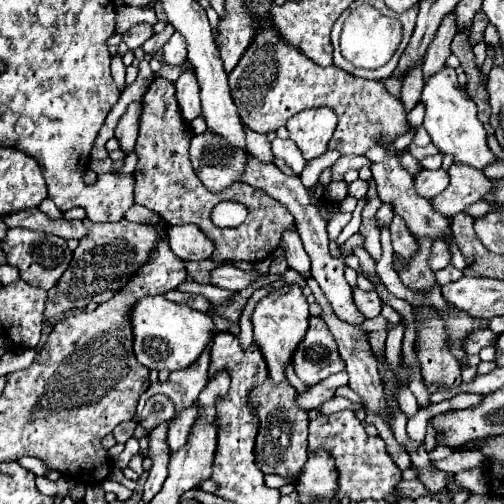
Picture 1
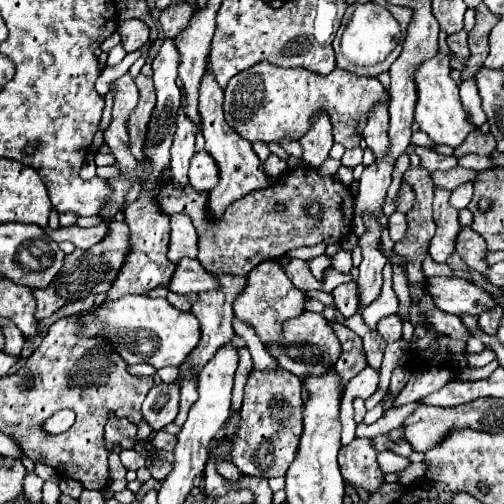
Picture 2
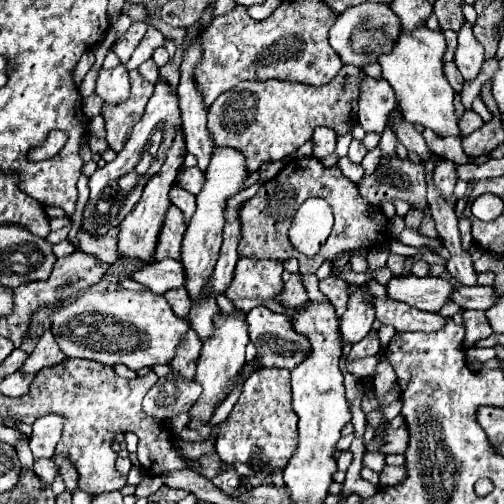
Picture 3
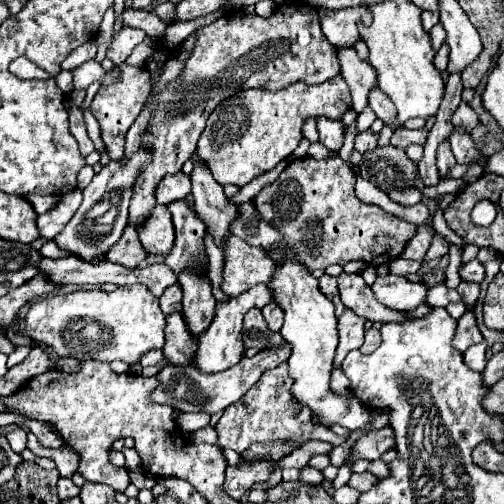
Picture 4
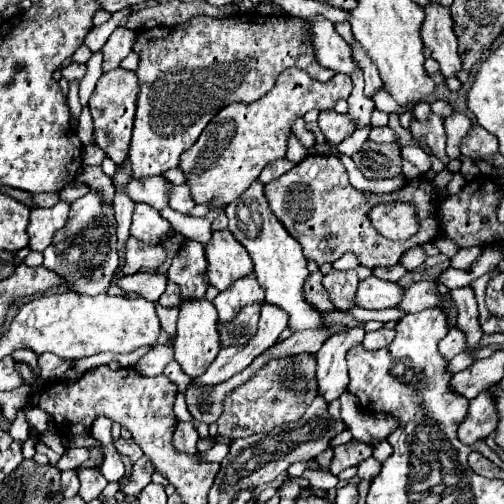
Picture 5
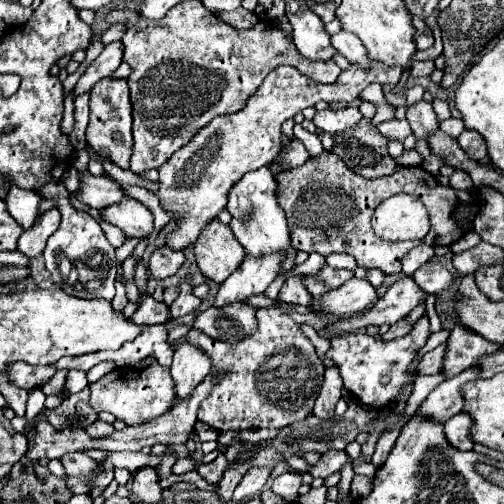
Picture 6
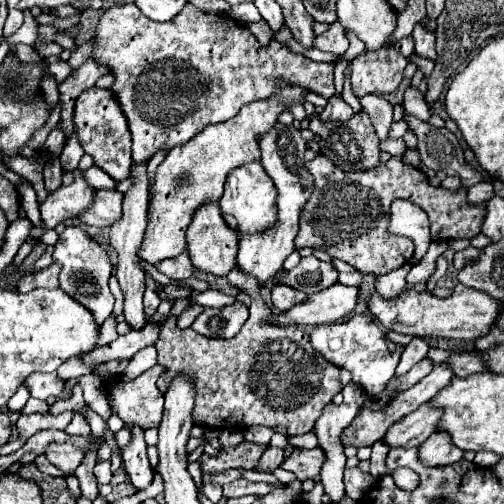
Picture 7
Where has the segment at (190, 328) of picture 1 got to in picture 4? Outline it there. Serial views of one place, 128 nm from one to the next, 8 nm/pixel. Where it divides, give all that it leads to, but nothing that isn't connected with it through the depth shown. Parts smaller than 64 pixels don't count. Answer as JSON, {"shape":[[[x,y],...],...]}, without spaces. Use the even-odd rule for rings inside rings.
{"shape":[[[144,284],[120,286],[114,292],[76,290],[70,294],[56,294],[32,304],[26,314],[28,336],[38,344],[52,346],[58,356],[70,356],[76,360],[98,360],[98,362],[122,360],[130,366],[138,364],[146,352],[164,346],[164,340],[166,340],[164,328],[166,328],[166,316],[160,310],[158,298],[152,296],[152,292],[144,288]]]}

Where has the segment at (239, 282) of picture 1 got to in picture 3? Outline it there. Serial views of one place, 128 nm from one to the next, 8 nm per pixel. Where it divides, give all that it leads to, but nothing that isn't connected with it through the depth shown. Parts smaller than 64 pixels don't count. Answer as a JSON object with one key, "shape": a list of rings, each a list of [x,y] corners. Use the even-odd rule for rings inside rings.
{"shape":[[[162,260],[156,264],[148,264],[146,268],[132,272],[130,278],[148,286],[156,294],[166,294],[172,288],[182,288],[186,280],[180,260]]]}

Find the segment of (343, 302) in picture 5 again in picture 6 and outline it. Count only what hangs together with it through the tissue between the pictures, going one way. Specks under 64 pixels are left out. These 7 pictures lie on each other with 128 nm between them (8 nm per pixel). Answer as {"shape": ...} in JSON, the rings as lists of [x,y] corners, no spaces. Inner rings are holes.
{"shape":[[[324,266],[318,274],[308,276],[306,288],[312,296],[324,296],[324,294],[340,288],[340,284],[344,284],[350,278],[354,278],[352,270],[336,270],[336,268]]]}

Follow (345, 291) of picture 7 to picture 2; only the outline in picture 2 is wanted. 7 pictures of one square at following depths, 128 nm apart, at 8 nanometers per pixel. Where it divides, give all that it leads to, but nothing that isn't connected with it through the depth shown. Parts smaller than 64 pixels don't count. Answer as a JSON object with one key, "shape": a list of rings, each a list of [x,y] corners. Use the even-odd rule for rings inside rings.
{"shape":[[[428,278],[426,284],[436,308],[448,314],[480,316],[480,312],[498,304],[496,298],[482,286],[464,278]]]}

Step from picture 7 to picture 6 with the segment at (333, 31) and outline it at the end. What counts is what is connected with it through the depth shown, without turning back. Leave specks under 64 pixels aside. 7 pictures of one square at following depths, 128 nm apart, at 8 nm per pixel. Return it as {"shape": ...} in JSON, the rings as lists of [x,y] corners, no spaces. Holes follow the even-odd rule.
{"shape":[[[338,32],[332,36],[332,46],[350,62],[356,64],[364,70],[370,68],[370,58],[368,58],[368,50],[364,48],[362,40],[358,36],[352,36],[350,32]]]}

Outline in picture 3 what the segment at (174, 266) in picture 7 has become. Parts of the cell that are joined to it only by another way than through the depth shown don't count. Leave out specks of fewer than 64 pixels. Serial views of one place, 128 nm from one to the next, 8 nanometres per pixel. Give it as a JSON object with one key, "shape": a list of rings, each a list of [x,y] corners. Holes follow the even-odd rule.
{"shape":[[[82,228],[76,234],[80,250],[90,252],[104,262],[116,262],[118,260],[116,258],[118,256],[116,254],[116,236],[118,236],[118,228],[108,230],[104,236],[88,236],[88,232],[84,232]]]}

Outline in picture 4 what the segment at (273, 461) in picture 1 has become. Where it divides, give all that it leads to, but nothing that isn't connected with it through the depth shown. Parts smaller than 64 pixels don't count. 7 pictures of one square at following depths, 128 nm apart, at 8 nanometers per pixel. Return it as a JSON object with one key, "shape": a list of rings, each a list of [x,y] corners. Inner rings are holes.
{"shape":[[[280,364],[272,370],[266,370],[260,380],[250,388],[248,394],[244,394],[238,402],[230,404],[224,410],[224,416],[216,424],[218,432],[218,446],[220,448],[230,448],[240,452],[246,452],[252,444],[272,444],[272,442],[294,442],[294,444],[304,444],[308,440],[324,440],[330,442],[332,446],[342,444],[346,436],[336,436],[332,430],[326,430],[322,426],[316,426],[310,422],[310,410],[306,406],[300,406],[292,394],[290,394],[292,378],[288,374],[288,364]]]}

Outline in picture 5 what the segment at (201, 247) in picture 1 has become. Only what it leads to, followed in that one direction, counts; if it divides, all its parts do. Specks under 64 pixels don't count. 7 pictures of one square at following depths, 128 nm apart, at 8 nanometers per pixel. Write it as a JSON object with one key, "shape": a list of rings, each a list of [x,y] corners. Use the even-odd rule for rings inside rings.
{"shape":[[[136,204],[130,234],[146,244],[160,244],[170,232],[170,222],[148,204]]]}

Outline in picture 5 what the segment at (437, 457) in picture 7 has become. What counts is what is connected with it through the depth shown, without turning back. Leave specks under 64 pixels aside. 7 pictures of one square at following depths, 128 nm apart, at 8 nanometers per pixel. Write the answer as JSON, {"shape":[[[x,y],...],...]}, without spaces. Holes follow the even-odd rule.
{"shape":[[[482,392],[476,400],[470,400],[470,410],[466,420],[458,428],[458,438],[464,444],[474,444],[480,438],[486,438],[490,432],[496,430],[496,404],[492,392]]]}

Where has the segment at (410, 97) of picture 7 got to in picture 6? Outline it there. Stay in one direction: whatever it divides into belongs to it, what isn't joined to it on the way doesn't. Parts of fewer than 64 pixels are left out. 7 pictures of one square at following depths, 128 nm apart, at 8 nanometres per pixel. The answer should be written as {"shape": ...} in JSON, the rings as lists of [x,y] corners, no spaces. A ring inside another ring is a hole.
{"shape":[[[424,100],[416,102],[414,106],[408,108],[406,118],[408,118],[416,138],[428,140],[428,134],[438,130],[438,118],[436,118],[436,112],[432,110],[430,102],[424,102]]]}

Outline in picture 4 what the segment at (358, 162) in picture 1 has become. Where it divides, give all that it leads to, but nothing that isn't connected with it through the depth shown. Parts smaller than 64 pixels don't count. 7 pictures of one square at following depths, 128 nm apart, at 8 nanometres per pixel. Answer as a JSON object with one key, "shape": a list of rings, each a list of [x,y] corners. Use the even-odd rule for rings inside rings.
{"shape":[[[360,132],[354,140],[354,150],[364,154],[364,152],[370,152],[372,148],[376,148],[376,140],[378,140],[378,134],[372,134],[372,132]]]}

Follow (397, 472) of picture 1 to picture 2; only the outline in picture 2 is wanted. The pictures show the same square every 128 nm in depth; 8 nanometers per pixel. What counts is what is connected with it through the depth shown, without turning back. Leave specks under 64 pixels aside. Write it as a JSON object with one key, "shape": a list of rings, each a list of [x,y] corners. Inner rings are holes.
{"shape":[[[354,438],[338,452],[338,464],[348,486],[364,488],[368,494],[384,484],[384,472],[378,464],[378,452],[370,438]]]}

